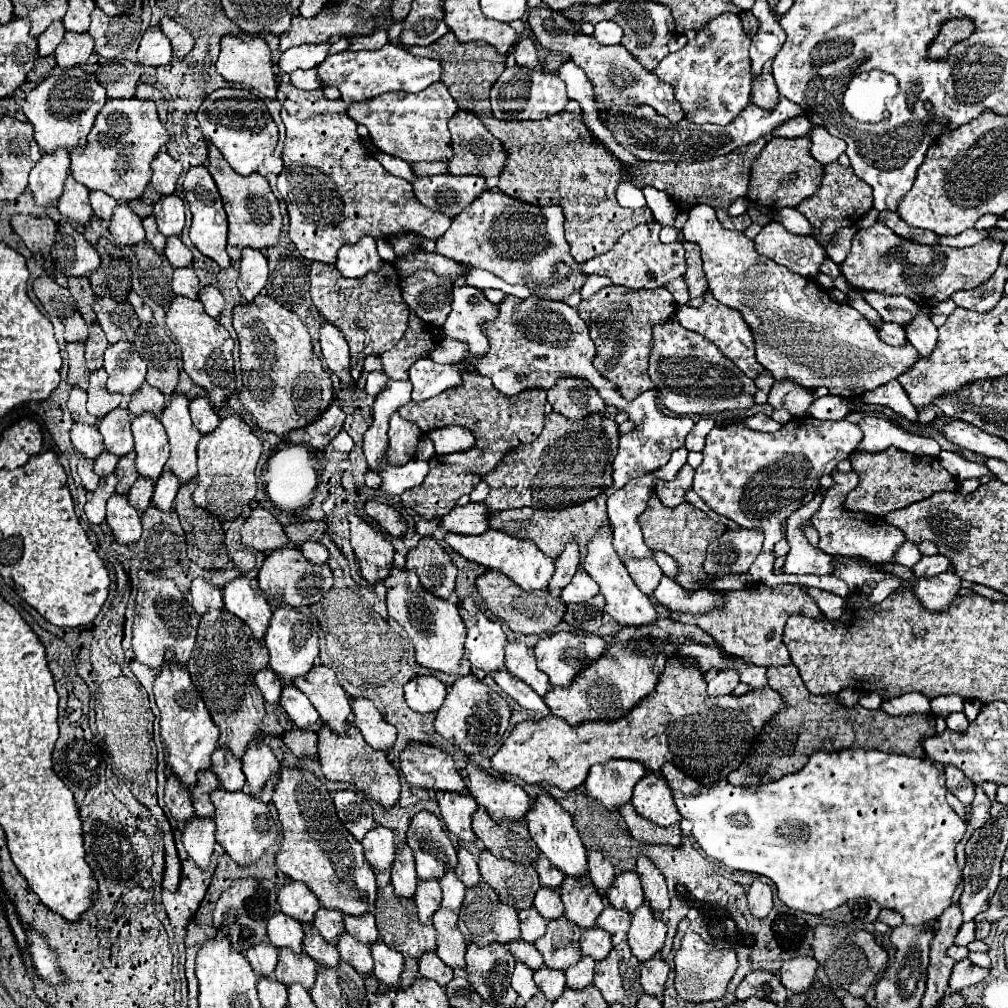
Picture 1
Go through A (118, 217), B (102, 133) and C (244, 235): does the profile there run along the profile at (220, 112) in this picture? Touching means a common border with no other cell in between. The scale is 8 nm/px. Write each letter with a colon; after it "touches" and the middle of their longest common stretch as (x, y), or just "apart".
A: apart
B: apart
C: touches (228, 162)

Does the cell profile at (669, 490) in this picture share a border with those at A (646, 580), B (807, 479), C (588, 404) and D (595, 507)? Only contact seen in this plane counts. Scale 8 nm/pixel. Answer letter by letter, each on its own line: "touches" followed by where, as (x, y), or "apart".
A: apart
B: touches (692, 479)
C: apart
D: apart

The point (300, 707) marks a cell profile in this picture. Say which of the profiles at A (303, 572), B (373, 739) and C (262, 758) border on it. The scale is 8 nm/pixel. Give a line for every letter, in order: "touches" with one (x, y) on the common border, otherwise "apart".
A: apart
B: apart
C: apart

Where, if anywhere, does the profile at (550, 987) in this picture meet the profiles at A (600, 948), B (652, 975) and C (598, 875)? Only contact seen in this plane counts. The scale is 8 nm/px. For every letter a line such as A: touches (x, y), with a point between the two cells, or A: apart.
A: apart
B: apart
C: apart

